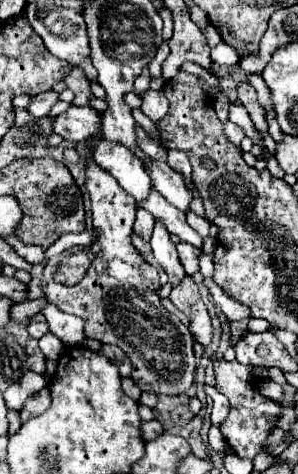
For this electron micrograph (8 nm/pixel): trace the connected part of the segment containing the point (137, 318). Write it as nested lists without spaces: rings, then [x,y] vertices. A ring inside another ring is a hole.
[[[92,157],[86,159],[86,189],[90,189],[92,223],[98,231],[96,241],[90,243],[96,257],[84,279],[74,287],[58,285],[52,279],[58,263],[68,255],[68,251],[48,259],[40,281],[44,297],[64,313],[84,319],[86,339],[120,347],[130,357],[132,379],[142,391],[156,395],[180,395],[194,379],[194,341],[186,325],[162,307],[158,297],[158,269],[144,261],[130,241],[136,219],[136,201],[132,195],[122,191],[116,179],[96,165]]]

